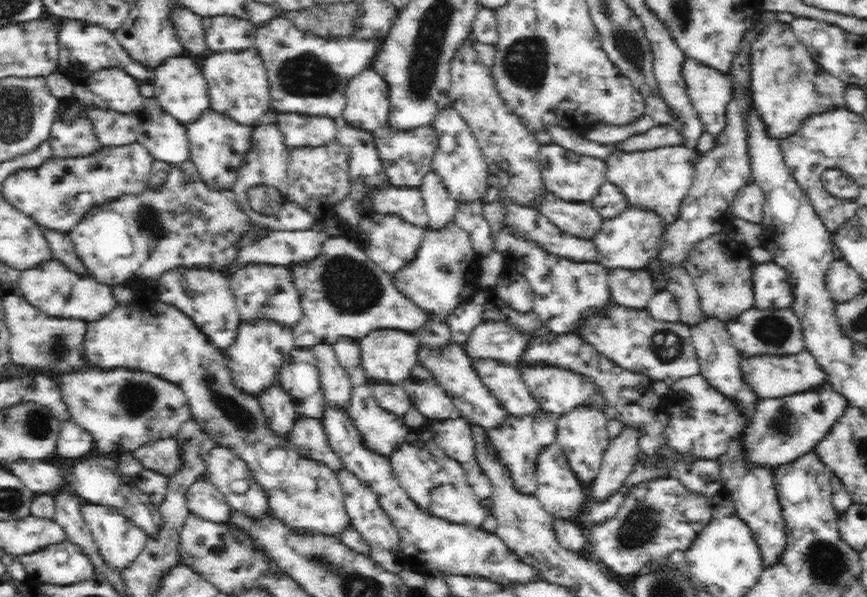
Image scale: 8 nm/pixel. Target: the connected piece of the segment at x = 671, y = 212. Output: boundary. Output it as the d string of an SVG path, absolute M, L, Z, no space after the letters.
M614 144L605 158L607 183L619 186L628 197L628 204L657 210L664 217L664 223L670 224L677 219L681 200L694 182L695 165L700 155L696 148L688 145L627 151Z

